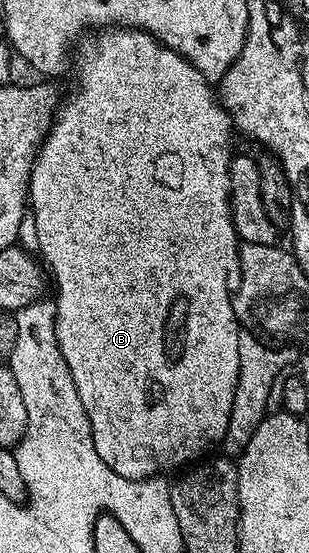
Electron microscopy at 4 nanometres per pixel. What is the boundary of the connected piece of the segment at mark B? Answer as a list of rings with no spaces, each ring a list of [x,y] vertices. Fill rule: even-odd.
[[[105,27],[98,33],[101,33],[98,37],[86,36],[86,41],[76,46],[77,90],[60,102],[53,124],[33,160],[27,205],[37,232],[36,252],[43,258],[52,284],[53,281],[57,284],[59,351],[67,363],[67,371],[71,371],[75,391],[79,391],[79,403],[87,411],[95,451],[99,451],[115,475],[141,481],[144,477],[172,474],[204,458],[212,445],[224,442],[227,419],[231,419],[231,403],[239,379],[239,322],[233,310],[231,287],[241,282],[241,245],[229,210],[231,122],[225,106],[215,96],[214,86],[191,67],[186,57],[162,45],[151,33],[128,27]]]

